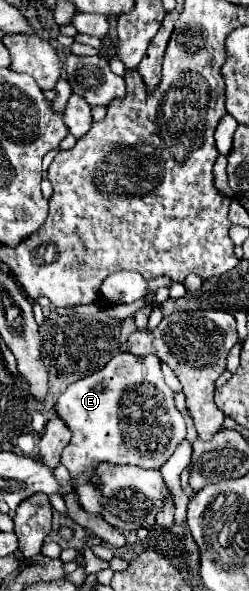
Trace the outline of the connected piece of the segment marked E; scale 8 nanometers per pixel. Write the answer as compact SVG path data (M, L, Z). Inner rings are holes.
M132 354L114 356L102 370L70 384L56 402L56 412L72 430L72 440L62 452L60 462L70 470L78 484L84 510L100 514L96 490L88 490L86 472L98 462L140 464L140 468L160 468L186 438L184 416L176 410L172 390L166 386L160 360L156 356L136 358Z

